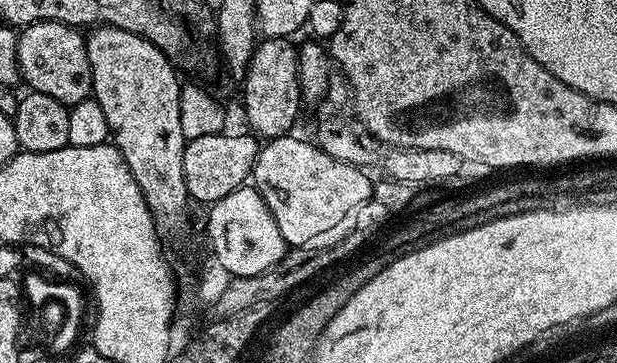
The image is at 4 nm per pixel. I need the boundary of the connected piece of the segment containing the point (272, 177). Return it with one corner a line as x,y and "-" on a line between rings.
295,133
279,135
276,139
266,140
260,146
259,156
253,172
253,186
261,193
265,205
269,205
269,213
273,213
273,221
277,221
277,229
281,229
281,237
285,237
288,248
305,245
317,233
322,233
341,221
346,213
352,212
357,205
370,200
371,179
366,170
355,167
345,161
337,161
337,157
329,157
322,147
307,139
298,139

